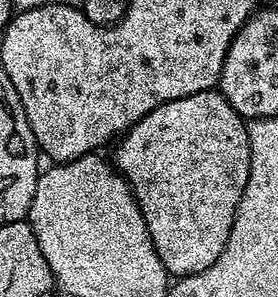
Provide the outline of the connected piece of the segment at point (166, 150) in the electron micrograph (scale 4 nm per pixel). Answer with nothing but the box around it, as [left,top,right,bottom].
[115,90,251,277]

